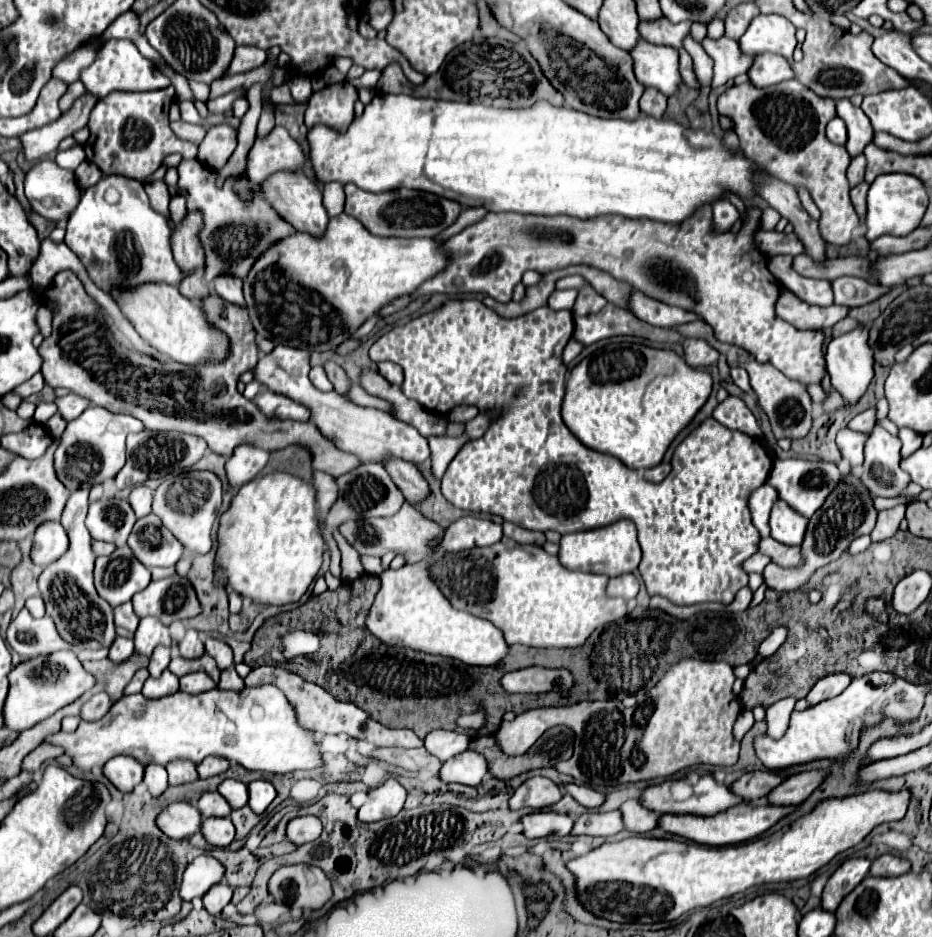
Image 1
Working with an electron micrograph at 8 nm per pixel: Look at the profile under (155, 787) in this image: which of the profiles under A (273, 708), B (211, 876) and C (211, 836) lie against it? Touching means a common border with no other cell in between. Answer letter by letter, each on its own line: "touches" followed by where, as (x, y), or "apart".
A: touches (157, 763)
B: apart
C: apart

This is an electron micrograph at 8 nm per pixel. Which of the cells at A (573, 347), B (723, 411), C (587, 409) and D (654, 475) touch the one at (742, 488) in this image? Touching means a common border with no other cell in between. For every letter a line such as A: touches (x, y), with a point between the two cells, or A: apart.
A: touches (563, 350)
B: touches (735, 429)
C: touches (586, 445)
D: touches (661, 480)

